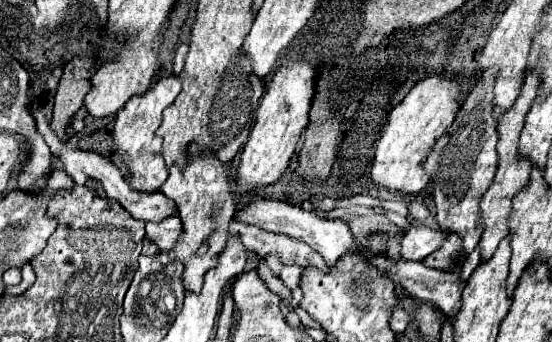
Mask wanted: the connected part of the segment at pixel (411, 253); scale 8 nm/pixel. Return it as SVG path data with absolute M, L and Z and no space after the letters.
M427 226L409 228L409 232L401 240L401 258L421 262L425 256L429 256L433 250L441 248L449 234L441 230L431 230Z

